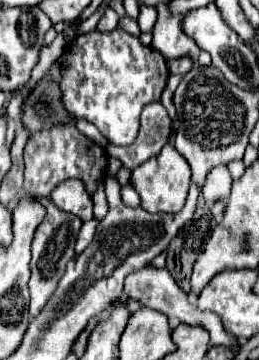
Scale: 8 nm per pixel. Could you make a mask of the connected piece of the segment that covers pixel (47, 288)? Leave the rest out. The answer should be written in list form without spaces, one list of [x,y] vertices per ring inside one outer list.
[[[40,197],[40,201],[46,207],[48,213],[46,213],[46,219],[40,223],[40,227],[36,229],[34,243],[32,243],[32,261],[30,261],[32,277],[28,281],[28,287],[30,287],[30,315],[32,317],[36,317],[42,311],[42,307],[46,305],[50,295],[54,293],[58,281],[62,279],[66,263],[76,257],[74,245],[76,245],[76,239],[78,239],[78,233],[80,233],[80,227],[82,227],[82,219],[74,217],[74,213],[66,213],[66,211],[58,209],[56,205],[52,205],[52,201],[48,197]]]

